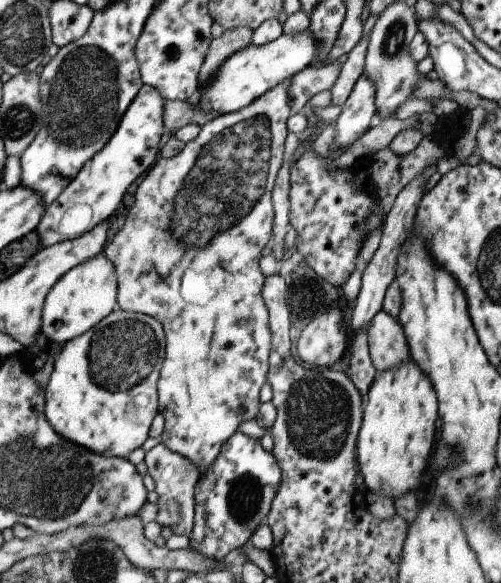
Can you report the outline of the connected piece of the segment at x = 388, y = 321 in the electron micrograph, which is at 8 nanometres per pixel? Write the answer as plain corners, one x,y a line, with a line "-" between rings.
382,310
371,318
367,346
376,374
409,360
409,346
402,327
397,320

